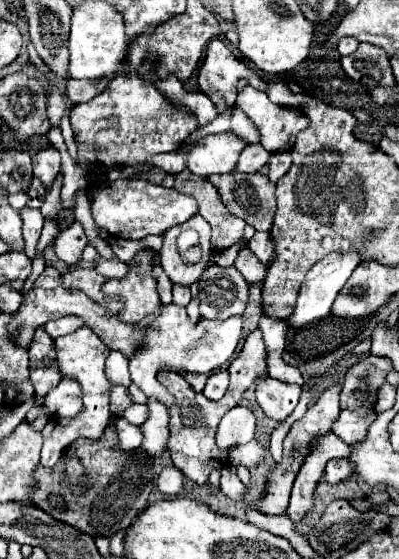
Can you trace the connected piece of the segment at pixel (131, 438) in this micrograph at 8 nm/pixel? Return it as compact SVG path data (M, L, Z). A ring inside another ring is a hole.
M117 418L117 422L115 422L115 428L117 428L117 436L119 436L121 450L127 450L127 452L131 452L131 450L135 450L135 448L139 448L139 446L141 446L141 440L143 440L143 436L141 436L141 430L139 430L139 426L133 426L133 424L129 424L125 418Z

